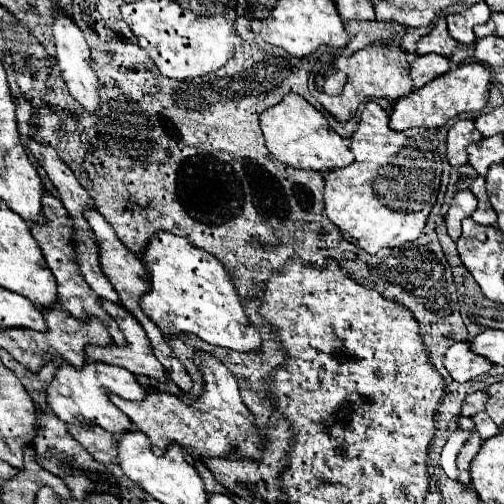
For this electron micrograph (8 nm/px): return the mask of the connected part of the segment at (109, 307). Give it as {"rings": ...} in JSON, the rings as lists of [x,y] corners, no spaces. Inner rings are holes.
{"rings":[[[102,301],[102,307],[106,309],[106,313],[110,317],[114,317],[114,321],[118,323],[120,331],[124,333],[126,337],[126,345],[124,347],[116,347],[116,345],[110,345],[110,347],[98,347],[98,345],[88,345],[86,347],[86,355],[88,355],[88,361],[102,361],[102,363],[108,363],[108,365],[116,365],[116,367],[124,367],[128,369],[130,373],[134,375],[146,375],[146,377],[152,377],[160,383],[168,383],[168,375],[162,367],[162,363],[154,357],[152,353],[152,347],[150,347],[150,341],[142,329],[142,325],[134,319],[134,315],[130,315],[130,311],[126,311],[122,305],[116,305],[116,303],[110,303],[110,301]]]}

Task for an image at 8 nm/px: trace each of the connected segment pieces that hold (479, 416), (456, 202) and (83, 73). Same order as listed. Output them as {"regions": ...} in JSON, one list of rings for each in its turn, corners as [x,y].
{"regions":[[[[476,413],[474,415],[474,423],[476,423],[476,431],[480,433],[480,437],[486,441],[490,439],[492,435],[498,435],[500,433],[500,427],[488,417],[488,413]]],[[[468,189],[458,191],[454,195],[452,205],[450,205],[450,209],[448,209],[446,217],[444,217],[446,219],[446,227],[448,227],[448,235],[454,241],[458,241],[458,235],[460,235],[460,221],[466,219],[466,217],[470,217],[474,213],[476,205],[478,205],[478,201],[474,199],[474,195]]],[[[54,11],[54,43],[56,43],[56,61],[60,67],[60,75],[68,85],[70,95],[92,115],[100,109],[100,93],[98,93],[98,79],[90,65],[90,49],[86,45],[86,39],[80,31],[80,27],[62,11]]]]}

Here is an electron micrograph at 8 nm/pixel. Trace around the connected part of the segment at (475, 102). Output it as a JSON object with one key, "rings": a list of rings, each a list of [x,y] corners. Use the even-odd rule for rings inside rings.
{"rings":[[[464,63],[464,65],[450,69],[448,73],[440,75],[438,79],[412,91],[410,95],[400,97],[390,115],[390,129],[394,129],[394,131],[406,131],[412,127],[434,129],[434,127],[442,127],[446,121],[450,121],[452,117],[456,117],[460,113],[484,109],[484,105],[488,101],[490,75],[492,73],[480,63]]]}

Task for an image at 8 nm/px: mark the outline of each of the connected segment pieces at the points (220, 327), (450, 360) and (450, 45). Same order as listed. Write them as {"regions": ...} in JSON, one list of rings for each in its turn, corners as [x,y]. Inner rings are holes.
{"regions":[[[[160,231],[148,243],[142,261],[152,277],[152,289],[142,297],[140,305],[164,337],[190,333],[232,351],[260,351],[262,337],[248,321],[230,273],[214,255],[190,245],[184,237]]],[[[460,341],[454,343],[444,357],[444,367],[450,373],[450,377],[458,383],[466,383],[470,379],[476,379],[478,375],[484,375],[486,371],[490,371],[492,363],[488,363],[486,359],[482,359],[480,355],[470,351],[470,345]]],[[[438,17],[434,21],[434,27],[428,35],[424,35],[418,41],[418,55],[428,55],[428,53],[438,53],[448,57],[454,49],[456,49],[458,41],[450,37],[450,33],[446,31],[446,19]]]]}

